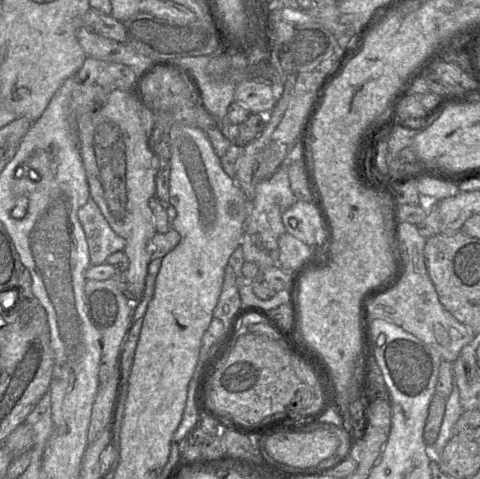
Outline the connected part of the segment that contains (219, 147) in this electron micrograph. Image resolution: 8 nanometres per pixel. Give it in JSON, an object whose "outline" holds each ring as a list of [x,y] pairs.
{"outline":[[[174,65],[153,67],[141,80],[138,86],[139,98],[148,105],[154,106],[160,114],[156,114],[149,145],[157,158],[155,175],[155,196],[164,202],[169,202],[170,176],[170,129],[174,123],[188,124],[203,130],[208,136],[215,153],[221,159],[227,152],[231,141],[225,136],[216,121],[215,116],[208,110],[193,81]]]}

